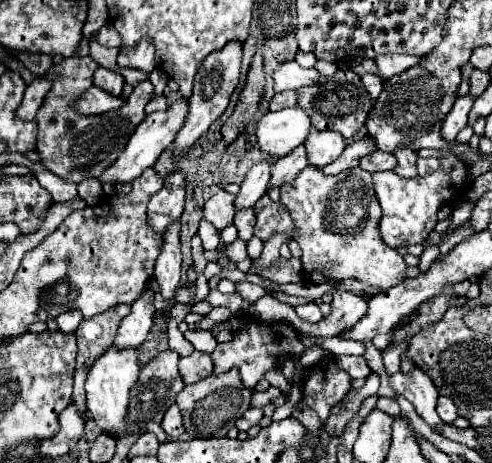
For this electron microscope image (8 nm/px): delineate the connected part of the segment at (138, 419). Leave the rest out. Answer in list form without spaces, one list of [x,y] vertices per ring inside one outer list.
[[[167,348],[165,352],[161,352],[159,356],[155,356],[149,364],[145,364],[139,372],[139,378],[135,382],[135,386],[131,388],[131,404],[129,404],[129,414],[127,414],[127,434],[135,434],[141,428],[145,428],[147,432],[153,432],[157,436],[159,442],[169,440],[167,434],[161,428],[161,418],[165,414],[165,410],[175,402],[177,392],[185,386],[183,384],[183,376],[179,374],[179,352]]]

